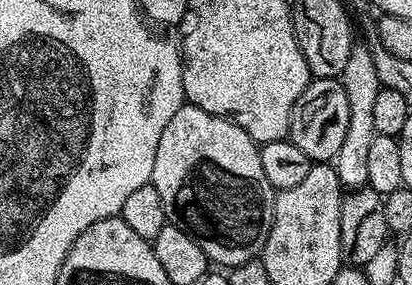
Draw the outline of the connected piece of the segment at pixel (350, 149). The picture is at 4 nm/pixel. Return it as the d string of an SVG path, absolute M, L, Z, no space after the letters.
M354 44L351 59L347 59L347 67L343 67L339 78L343 91L347 91L347 107L351 115L347 119L347 135L343 138L343 147L339 147L339 155L331 164L339 175L339 183L346 190L364 189L369 184L367 179L367 163L371 160L371 139L379 132L377 126L377 96L381 93L381 77L377 74L377 61L367 46Z

